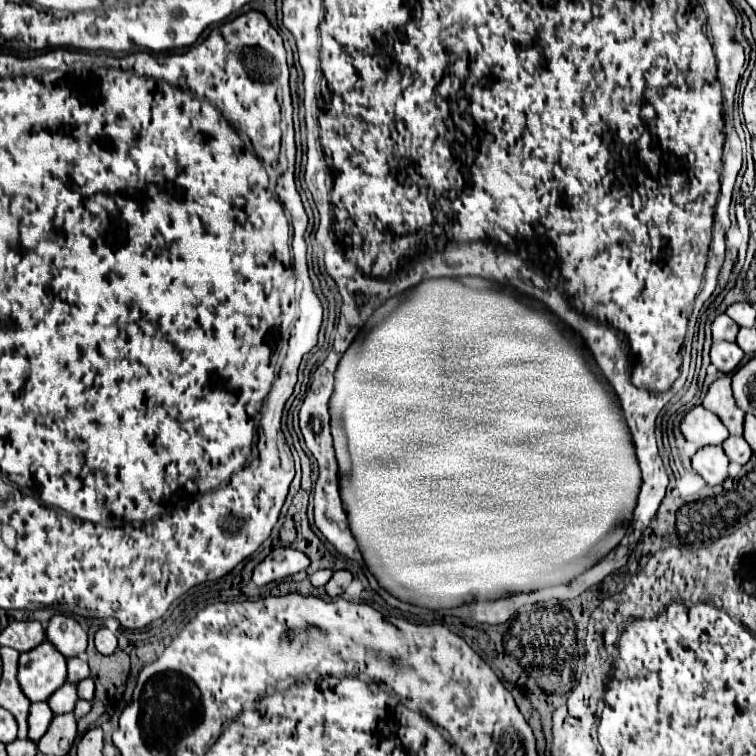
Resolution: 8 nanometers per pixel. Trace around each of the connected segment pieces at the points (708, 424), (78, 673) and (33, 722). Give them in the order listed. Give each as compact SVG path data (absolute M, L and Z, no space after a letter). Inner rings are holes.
M695 405L691 411L687 411L679 423L679 431L683 433L685 441L691 441L699 447L721 445L729 437L729 431L721 419L715 413L703 409L703 405Z
M71 657L67 659L67 681L69 683L79 683L81 679L89 677L89 665L85 657Z
M33 703L29 707L29 719L27 719L29 735L27 737L31 741L39 741L43 737L43 733L47 731L47 725L51 719L53 719L53 713L45 703Z

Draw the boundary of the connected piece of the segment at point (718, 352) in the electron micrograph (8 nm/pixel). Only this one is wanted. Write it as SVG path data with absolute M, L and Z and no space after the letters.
M715 343L711 347L711 363L721 371L721 373L733 373L737 369L737 365L743 359L743 351L737 343Z

